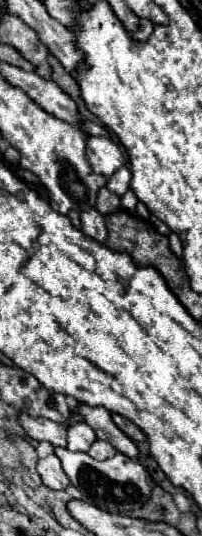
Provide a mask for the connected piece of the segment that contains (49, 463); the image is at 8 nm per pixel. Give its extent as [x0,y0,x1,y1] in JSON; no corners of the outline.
[37,455,71,489]

